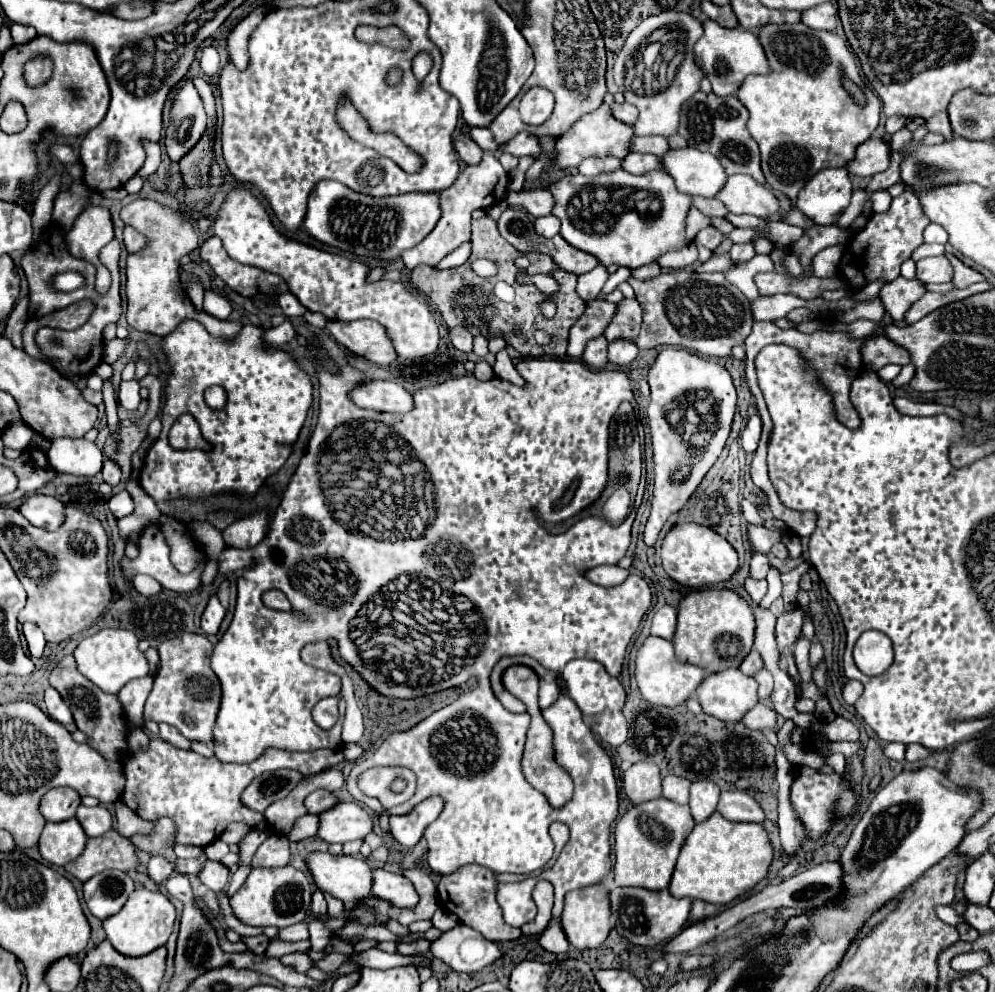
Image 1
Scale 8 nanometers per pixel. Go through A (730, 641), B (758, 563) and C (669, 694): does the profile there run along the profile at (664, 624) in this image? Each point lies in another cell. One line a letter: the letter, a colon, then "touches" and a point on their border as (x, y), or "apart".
A: touches (675, 623)
B: apart
C: touches (660, 637)

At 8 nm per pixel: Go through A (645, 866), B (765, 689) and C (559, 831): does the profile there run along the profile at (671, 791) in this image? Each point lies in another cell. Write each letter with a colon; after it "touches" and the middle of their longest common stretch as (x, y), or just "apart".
A: touches (673, 801)
B: apart
C: apart

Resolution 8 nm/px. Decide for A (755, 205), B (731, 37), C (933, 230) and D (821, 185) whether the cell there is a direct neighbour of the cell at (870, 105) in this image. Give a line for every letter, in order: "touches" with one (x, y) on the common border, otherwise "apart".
A: touches (770, 188)
B: touches (766, 59)
C: apart
D: touches (817, 172)

